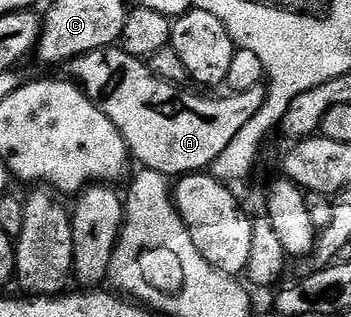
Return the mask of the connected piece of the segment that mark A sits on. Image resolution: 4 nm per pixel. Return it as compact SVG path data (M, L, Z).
M107 48L93 50L68 63L69 77L77 82L86 94L120 128L124 140L128 144L131 155L139 167L155 170L167 176L185 176L197 174L213 167L214 161L232 144L237 134L249 126L253 118L257 118L260 108L266 103L265 85L248 88L239 94L231 93L230 98L205 98L202 94L193 94L190 90L182 90L181 85L160 80L150 71L143 59L133 58L127 50Z

